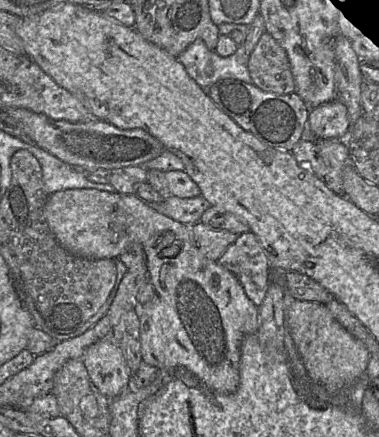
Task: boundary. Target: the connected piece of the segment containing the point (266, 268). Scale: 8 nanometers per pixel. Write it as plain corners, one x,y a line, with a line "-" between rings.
242,233
217,262
237,278
247,297
259,308
270,284
270,266
256,236

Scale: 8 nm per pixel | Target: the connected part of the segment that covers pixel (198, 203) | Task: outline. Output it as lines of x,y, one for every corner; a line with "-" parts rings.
169,195
164,197
161,202
147,204
157,212
185,225
200,222
202,214
211,206
202,195
193,198

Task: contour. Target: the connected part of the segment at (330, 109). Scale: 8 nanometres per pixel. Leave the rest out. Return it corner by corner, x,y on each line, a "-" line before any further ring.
337,99
321,104
309,112
307,136
314,140
345,140
350,128
347,108

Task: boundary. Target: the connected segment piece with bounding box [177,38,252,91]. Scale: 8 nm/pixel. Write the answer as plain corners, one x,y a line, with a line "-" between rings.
197,38
182,53
178,55
178,60
184,66
188,75
205,91
220,79
235,78
248,83
252,83
247,63
250,55
245,53
243,45
238,46
237,50
228,57
222,57
215,50
207,48
201,38

